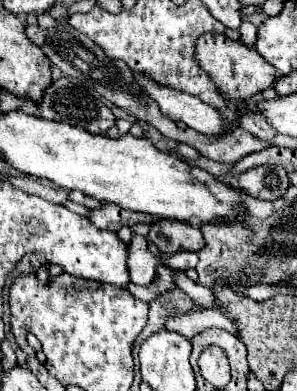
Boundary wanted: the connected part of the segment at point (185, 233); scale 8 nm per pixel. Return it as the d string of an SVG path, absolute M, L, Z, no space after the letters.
M160 219L150 225L146 235L162 253L178 251L200 251L204 247L204 237L198 227L192 227L182 221Z

